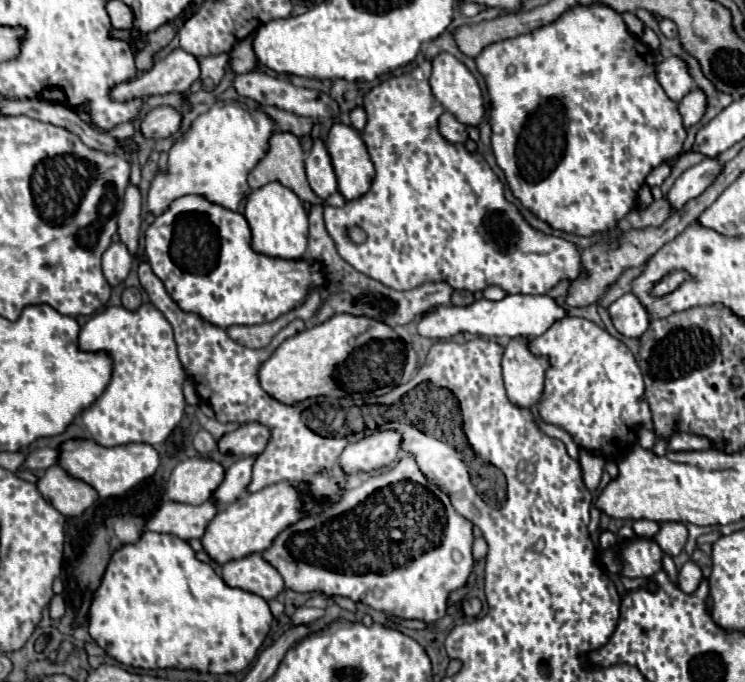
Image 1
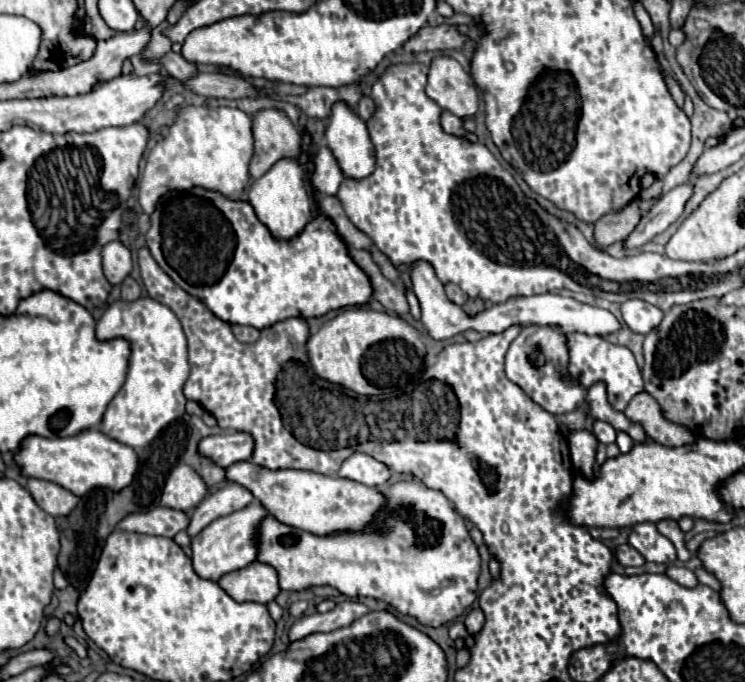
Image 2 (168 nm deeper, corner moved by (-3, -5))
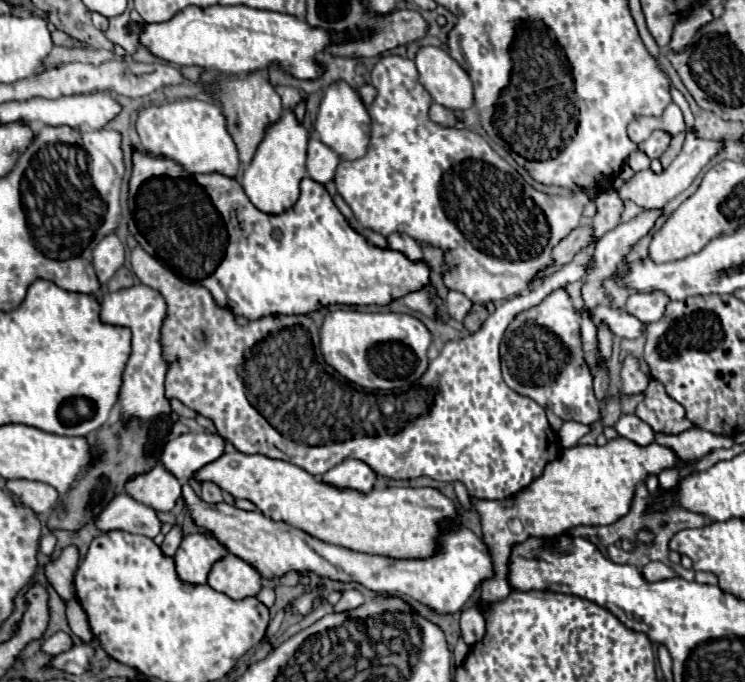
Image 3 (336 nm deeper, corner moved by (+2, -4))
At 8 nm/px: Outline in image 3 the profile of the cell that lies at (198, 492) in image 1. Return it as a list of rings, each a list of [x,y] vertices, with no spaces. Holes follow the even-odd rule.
[[[154,465],[150,471],[130,477],[126,481],[126,493],[156,511],[170,511],[180,499],[182,487],[162,465]]]

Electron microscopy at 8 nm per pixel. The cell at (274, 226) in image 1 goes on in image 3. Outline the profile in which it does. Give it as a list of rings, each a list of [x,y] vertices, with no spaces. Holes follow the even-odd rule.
[[[282,109],[278,121],[270,123],[264,131],[264,137],[252,157],[244,167],[240,185],[244,187],[248,199],[264,213],[284,213],[300,197],[300,181],[306,177],[306,143],[308,131],[298,123],[294,111]]]

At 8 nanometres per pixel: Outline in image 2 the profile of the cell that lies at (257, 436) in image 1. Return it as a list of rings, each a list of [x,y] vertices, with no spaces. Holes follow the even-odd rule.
[[[229,432],[207,436],[199,444],[199,454],[209,456],[221,468],[237,462],[249,462],[253,452],[253,436],[247,432]]]

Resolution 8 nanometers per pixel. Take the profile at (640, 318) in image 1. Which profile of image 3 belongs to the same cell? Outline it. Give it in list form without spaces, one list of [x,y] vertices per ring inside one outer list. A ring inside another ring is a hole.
[[[662,291],[634,293],[626,301],[626,311],[644,323],[652,323],[652,321],[660,321],[664,317],[664,309],[666,309],[668,301],[670,301],[668,295]]]

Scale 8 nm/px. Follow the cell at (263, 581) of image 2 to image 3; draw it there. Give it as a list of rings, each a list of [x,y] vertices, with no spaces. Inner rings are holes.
[[[226,553],[212,565],[208,585],[232,599],[254,597],[262,587],[260,573],[232,553]]]

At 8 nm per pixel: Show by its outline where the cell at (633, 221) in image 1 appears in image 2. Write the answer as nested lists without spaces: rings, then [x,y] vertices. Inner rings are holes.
[[[633,200],[629,206],[625,206],[625,210],[621,210],[621,214],[607,214],[595,226],[597,244],[601,248],[605,248],[605,246],[611,246],[613,242],[625,240],[637,228],[643,214],[645,214],[645,210],[641,210],[637,200]]]

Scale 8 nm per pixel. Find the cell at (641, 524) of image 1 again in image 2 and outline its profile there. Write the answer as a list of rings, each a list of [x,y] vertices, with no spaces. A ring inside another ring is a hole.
[[[661,520],[657,523],[657,529],[674,544],[681,562],[687,562],[691,558],[691,552],[685,548],[685,533],[679,528],[677,521]]]

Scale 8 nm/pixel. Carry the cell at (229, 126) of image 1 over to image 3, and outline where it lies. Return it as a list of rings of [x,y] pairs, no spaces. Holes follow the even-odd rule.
[[[180,99],[164,105],[150,105],[140,109],[136,119],[136,131],[142,141],[142,149],[152,155],[164,155],[178,161],[188,173],[212,173],[218,171],[228,177],[238,173],[238,153],[232,137],[228,137],[224,115],[214,103],[198,99]]]

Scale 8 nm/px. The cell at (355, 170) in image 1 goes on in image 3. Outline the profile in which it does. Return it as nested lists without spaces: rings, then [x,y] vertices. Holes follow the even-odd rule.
[[[336,81],[324,91],[314,127],[316,127],[318,139],[324,141],[336,153],[340,153],[342,159],[364,157],[364,149],[368,149],[368,137],[370,137],[370,115],[358,91],[352,89],[346,81]]]

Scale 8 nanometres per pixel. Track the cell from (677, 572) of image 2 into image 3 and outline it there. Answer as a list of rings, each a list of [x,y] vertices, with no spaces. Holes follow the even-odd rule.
[[[650,561],[644,569],[642,569],[642,577],[646,579],[646,581],[650,581],[650,583],[656,583],[656,581],[664,581],[664,579],[672,579],[676,573],[668,567],[668,565],[664,565],[664,563],[660,563],[660,561]]]

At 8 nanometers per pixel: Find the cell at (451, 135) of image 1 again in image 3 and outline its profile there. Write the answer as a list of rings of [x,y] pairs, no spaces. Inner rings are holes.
[[[436,103],[430,105],[430,119],[432,119],[434,123],[444,125],[444,127],[454,127],[454,125],[456,125],[456,117],[454,117],[452,109],[446,109],[446,107],[436,105]]]

